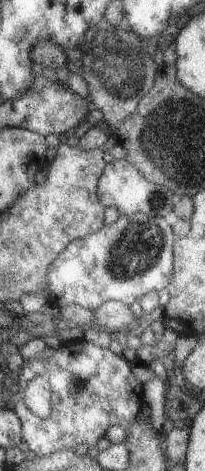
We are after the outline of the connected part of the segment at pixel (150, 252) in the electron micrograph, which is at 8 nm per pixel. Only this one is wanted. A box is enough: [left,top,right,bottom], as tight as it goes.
[45,212,175,311]

